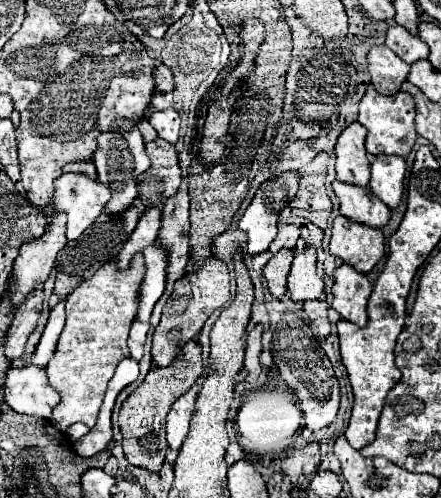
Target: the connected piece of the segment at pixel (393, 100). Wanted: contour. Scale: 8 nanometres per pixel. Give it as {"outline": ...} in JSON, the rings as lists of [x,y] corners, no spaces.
{"outline":[[[370,85],[366,95],[360,101],[360,117],[358,123],[364,125],[368,129],[368,137],[366,137],[366,149],[372,155],[400,155],[406,157],[414,143],[416,143],[416,129],[414,129],[414,117],[416,117],[416,105],[414,105],[414,97],[410,93],[396,93],[390,97],[384,97],[380,93],[374,91],[374,87]]]}

